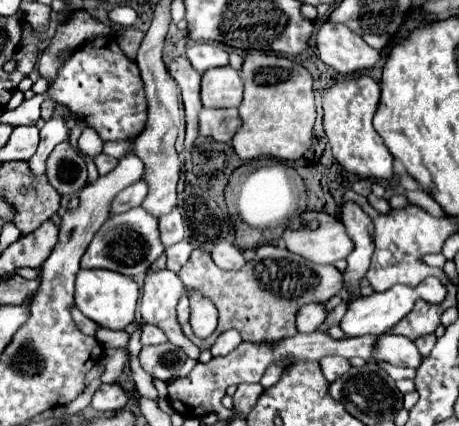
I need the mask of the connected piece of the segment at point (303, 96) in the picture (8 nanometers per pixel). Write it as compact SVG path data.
M252 53L242 65L244 101L240 105L242 127L232 139L232 147L240 159L250 161L258 157L272 159L300 159L312 147L312 109L314 89L308 69L282 55Z

